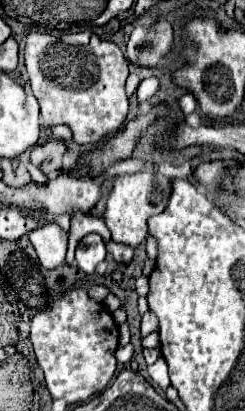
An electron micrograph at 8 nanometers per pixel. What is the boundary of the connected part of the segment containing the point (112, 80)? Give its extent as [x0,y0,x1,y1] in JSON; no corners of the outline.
[24,30,130,144]

